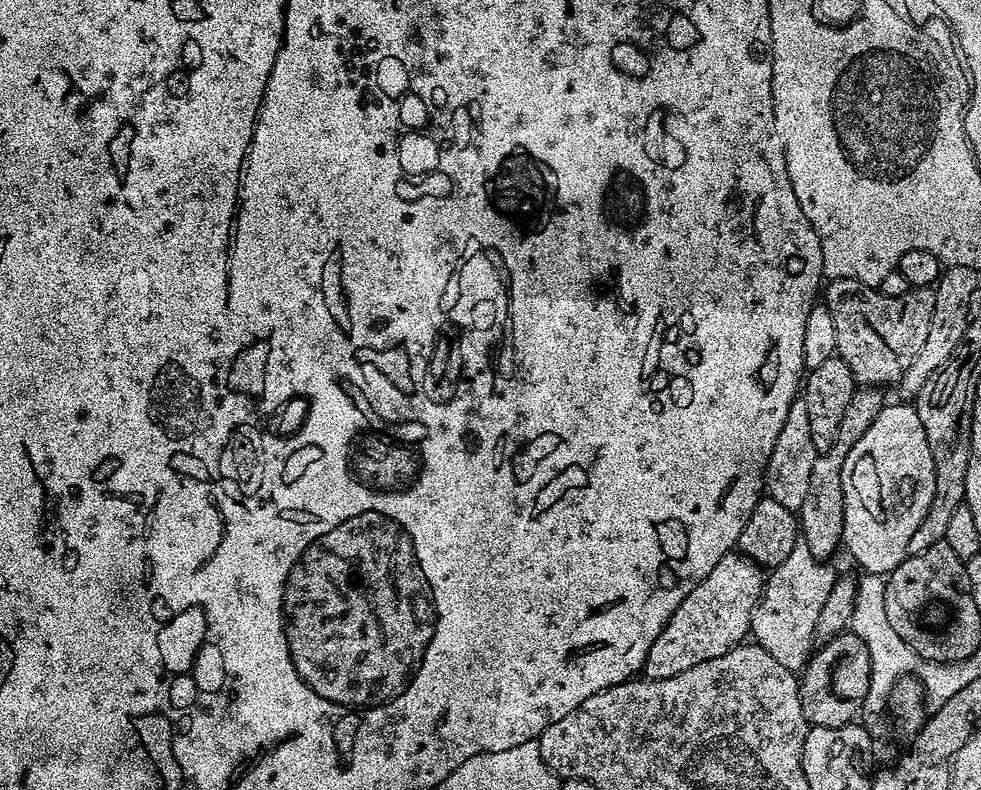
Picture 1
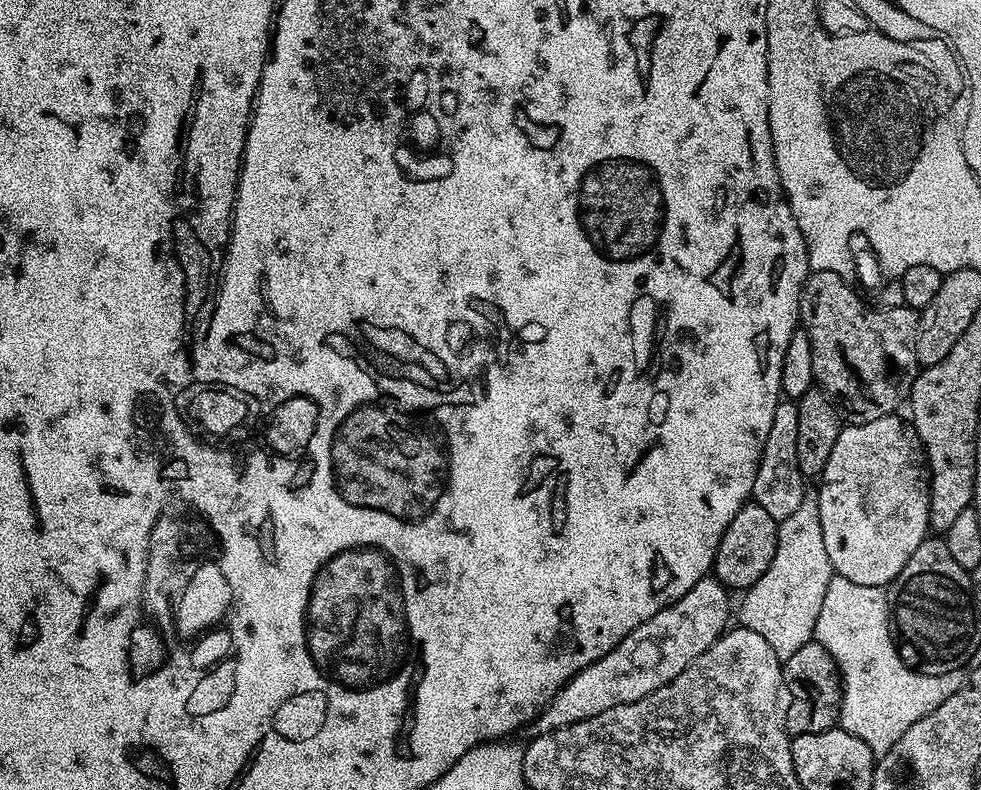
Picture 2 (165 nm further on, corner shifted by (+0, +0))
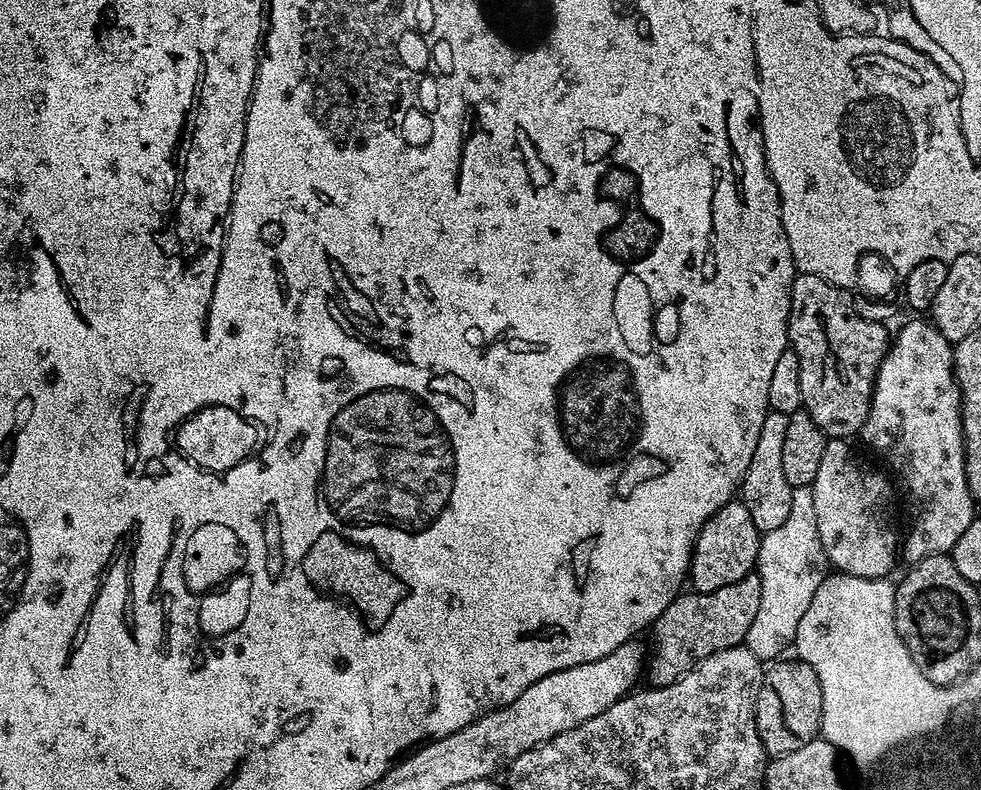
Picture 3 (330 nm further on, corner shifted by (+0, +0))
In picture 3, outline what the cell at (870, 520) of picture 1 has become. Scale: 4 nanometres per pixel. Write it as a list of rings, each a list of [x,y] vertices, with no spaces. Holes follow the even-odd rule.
[[[844,438],[829,439],[826,450],[822,450],[822,462],[818,462],[818,474],[810,486],[814,494],[814,518],[818,518],[818,538],[822,538],[828,563],[835,571],[852,577],[883,579],[895,566],[896,556],[898,560],[898,532],[896,536],[895,530],[888,525],[889,477],[883,471],[880,473],[872,468],[863,468],[852,457],[848,444],[849,441]]]

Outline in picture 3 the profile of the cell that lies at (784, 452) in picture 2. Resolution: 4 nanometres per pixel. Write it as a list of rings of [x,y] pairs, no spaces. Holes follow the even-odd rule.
[[[768,411],[766,422],[762,422],[762,430],[758,430],[758,446],[754,446],[750,470],[746,470],[746,478],[738,489],[746,510],[750,510],[750,518],[754,518],[754,526],[762,534],[778,530],[778,526],[782,526],[782,522],[786,522],[786,517],[790,514],[793,489],[790,482],[786,482],[786,474],[782,474],[782,446],[786,442],[788,418],[781,412]]]

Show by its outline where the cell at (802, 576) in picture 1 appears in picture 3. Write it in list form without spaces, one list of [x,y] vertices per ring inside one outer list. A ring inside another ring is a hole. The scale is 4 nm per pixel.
[[[811,487],[793,488],[790,514],[778,530],[770,530],[760,537],[755,575],[762,582],[762,598],[758,601],[758,615],[746,634],[744,644],[762,662],[772,662],[789,651],[798,634],[798,622],[810,606],[818,586],[830,574],[828,555],[818,538],[818,518],[814,518],[814,494]]]

